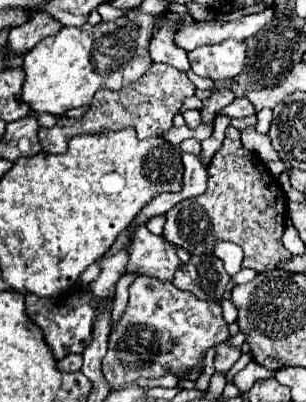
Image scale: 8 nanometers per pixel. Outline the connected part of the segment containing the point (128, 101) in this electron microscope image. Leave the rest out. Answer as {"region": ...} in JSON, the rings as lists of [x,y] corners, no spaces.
{"region":[[[154,63],[150,69],[132,85],[120,89],[120,91],[110,91],[110,89],[100,89],[100,93],[94,95],[90,109],[86,111],[84,117],[72,119],[72,117],[62,117],[56,121],[54,127],[38,129],[38,139],[42,145],[42,151],[46,153],[64,153],[68,141],[76,135],[82,133],[108,133],[108,131],[118,131],[124,127],[134,127],[140,139],[146,137],[160,137],[164,131],[172,127],[172,119],[178,113],[182,101],[186,97],[194,95],[194,83],[186,77],[186,73],[178,71],[176,67],[168,63]]]}

